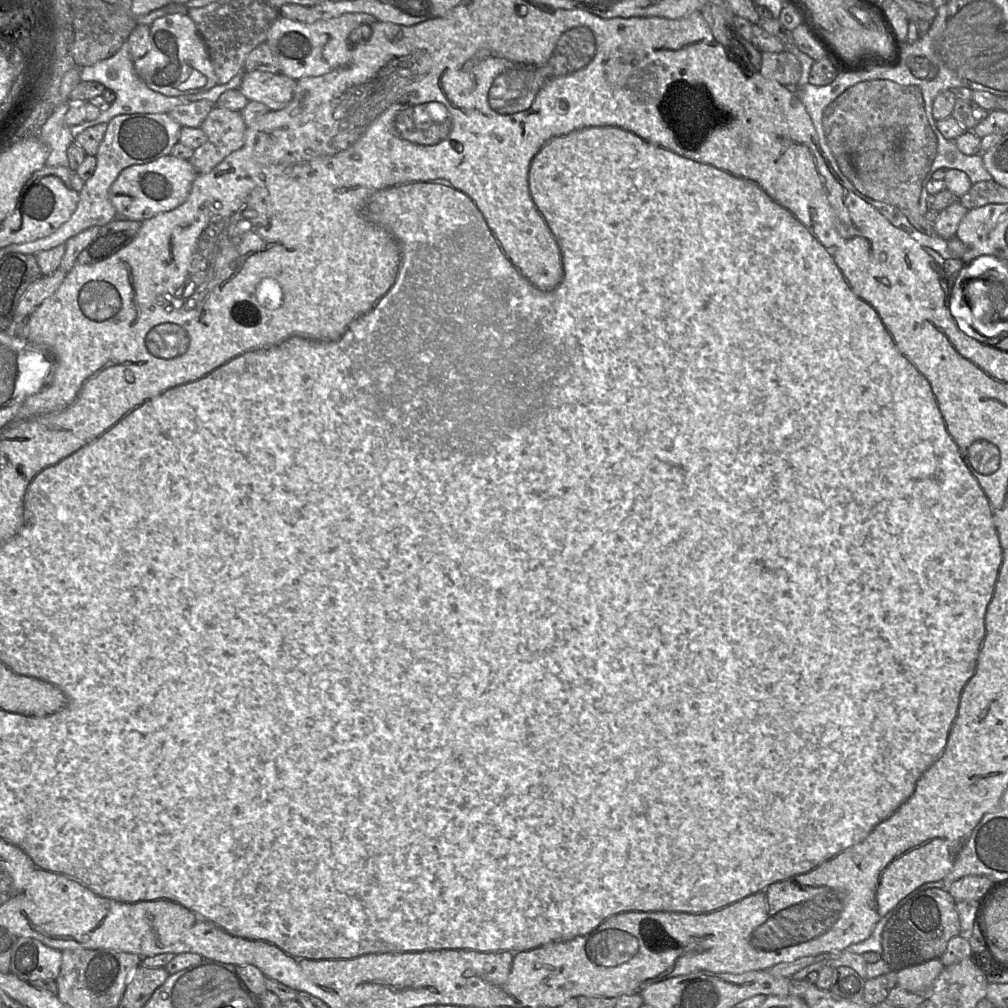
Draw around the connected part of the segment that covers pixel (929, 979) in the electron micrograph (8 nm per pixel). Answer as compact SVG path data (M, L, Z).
M932 959L903 968L897 972L897 985L908 992L924 994L932 988L934 981L943 969L944 965L940 959Z

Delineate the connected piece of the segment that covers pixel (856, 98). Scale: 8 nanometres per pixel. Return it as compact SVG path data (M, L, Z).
M870 80L848 88L824 110L822 129L815 129L819 146L833 170L840 170L865 196L897 207L919 232L938 236L919 212L922 183L937 155L937 138L924 109L921 90L917 86L900 85L888 80Z

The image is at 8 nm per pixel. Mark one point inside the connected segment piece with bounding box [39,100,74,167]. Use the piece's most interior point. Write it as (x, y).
(55, 133)

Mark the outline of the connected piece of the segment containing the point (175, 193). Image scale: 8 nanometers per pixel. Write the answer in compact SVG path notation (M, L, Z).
M171 154L161 156L153 161L123 169L110 188L109 198L119 215L142 222L184 203L197 175L198 172L189 160Z

